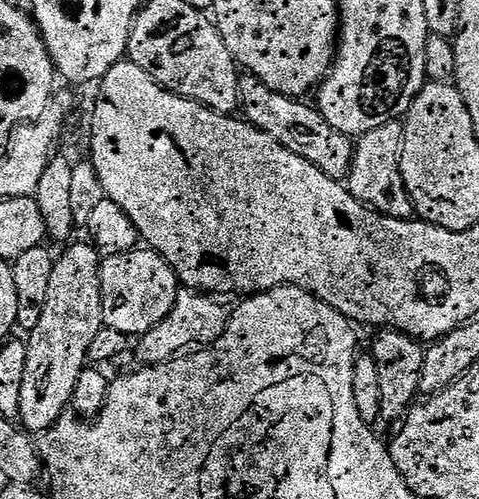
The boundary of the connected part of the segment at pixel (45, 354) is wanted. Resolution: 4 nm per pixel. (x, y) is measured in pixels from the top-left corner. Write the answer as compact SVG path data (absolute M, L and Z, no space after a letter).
M77 242L61 251L56 272L52 272L50 299L36 319L38 331L34 339L28 342L30 387L22 402L20 422L30 432L53 431L71 409L77 382L88 366L92 342L104 327L103 255L97 245Z

